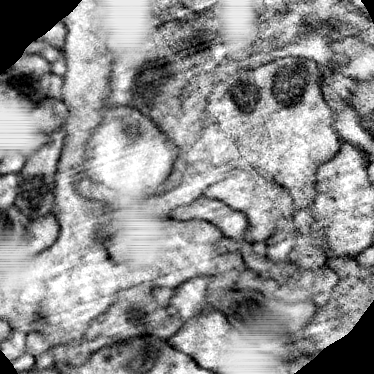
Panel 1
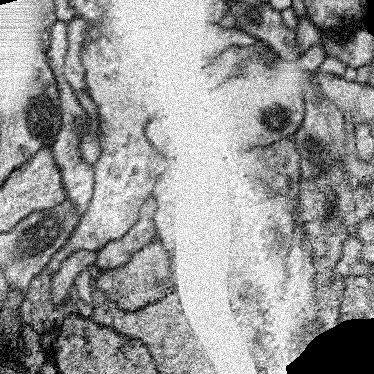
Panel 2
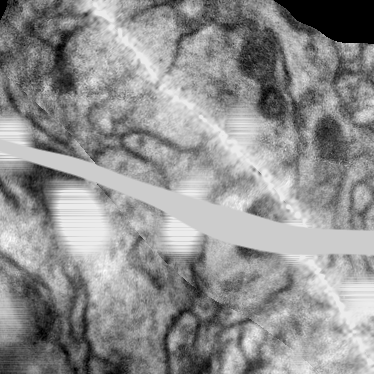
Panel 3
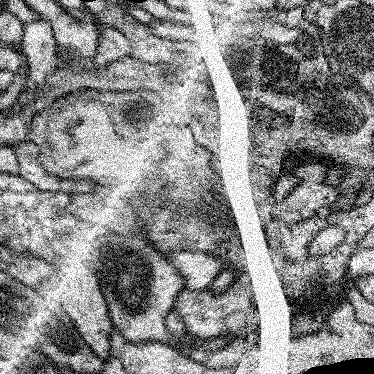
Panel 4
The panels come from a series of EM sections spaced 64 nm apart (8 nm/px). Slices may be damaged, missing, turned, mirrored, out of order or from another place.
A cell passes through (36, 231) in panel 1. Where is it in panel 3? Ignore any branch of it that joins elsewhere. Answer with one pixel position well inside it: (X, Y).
(180, 341)

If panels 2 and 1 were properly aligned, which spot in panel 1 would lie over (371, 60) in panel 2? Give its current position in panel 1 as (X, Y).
(39, 52)

